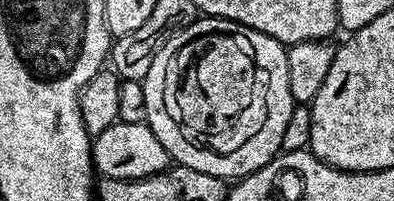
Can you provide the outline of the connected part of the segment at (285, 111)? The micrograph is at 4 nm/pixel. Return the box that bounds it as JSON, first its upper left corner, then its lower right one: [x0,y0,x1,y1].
[142,16,294,178]

